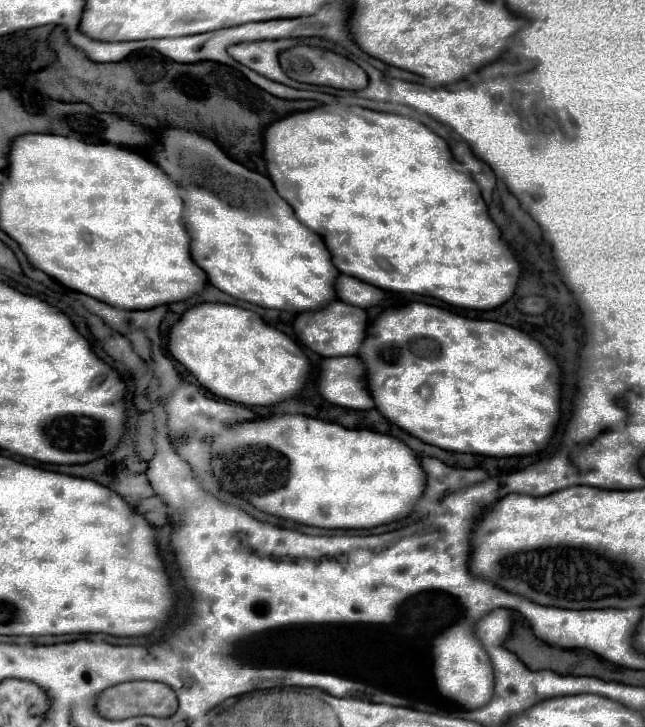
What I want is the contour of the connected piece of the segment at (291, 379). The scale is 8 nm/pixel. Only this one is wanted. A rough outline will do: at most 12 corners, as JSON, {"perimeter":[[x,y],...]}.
{"perimeter":[[204,302],[168,348],[244,406],[304,390],[308,356],[256,312]]}

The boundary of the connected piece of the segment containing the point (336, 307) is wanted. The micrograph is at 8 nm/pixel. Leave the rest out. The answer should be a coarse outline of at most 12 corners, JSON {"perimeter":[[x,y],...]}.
{"perimeter":[[336,300],[294,320],[296,336],[324,358],[356,356],[366,310]]}

